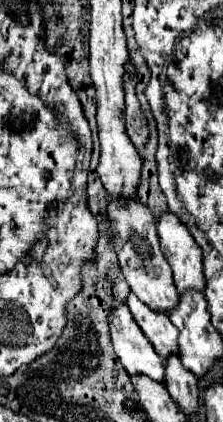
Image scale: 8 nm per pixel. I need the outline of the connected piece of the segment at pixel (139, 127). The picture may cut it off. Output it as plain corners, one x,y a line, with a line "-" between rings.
127,63
127,75
125,75
125,115
127,115
127,133
129,133
131,141
135,143
135,147
137,147
139,153
141,153
141,149
143,149
147,137
149,137
149,131
147,131
147,121
145,121
141,109
139,109
139,101
137,101
137,97
135,97
135,83
129,81
129,73
131,73
131,71
133,71
133,65

